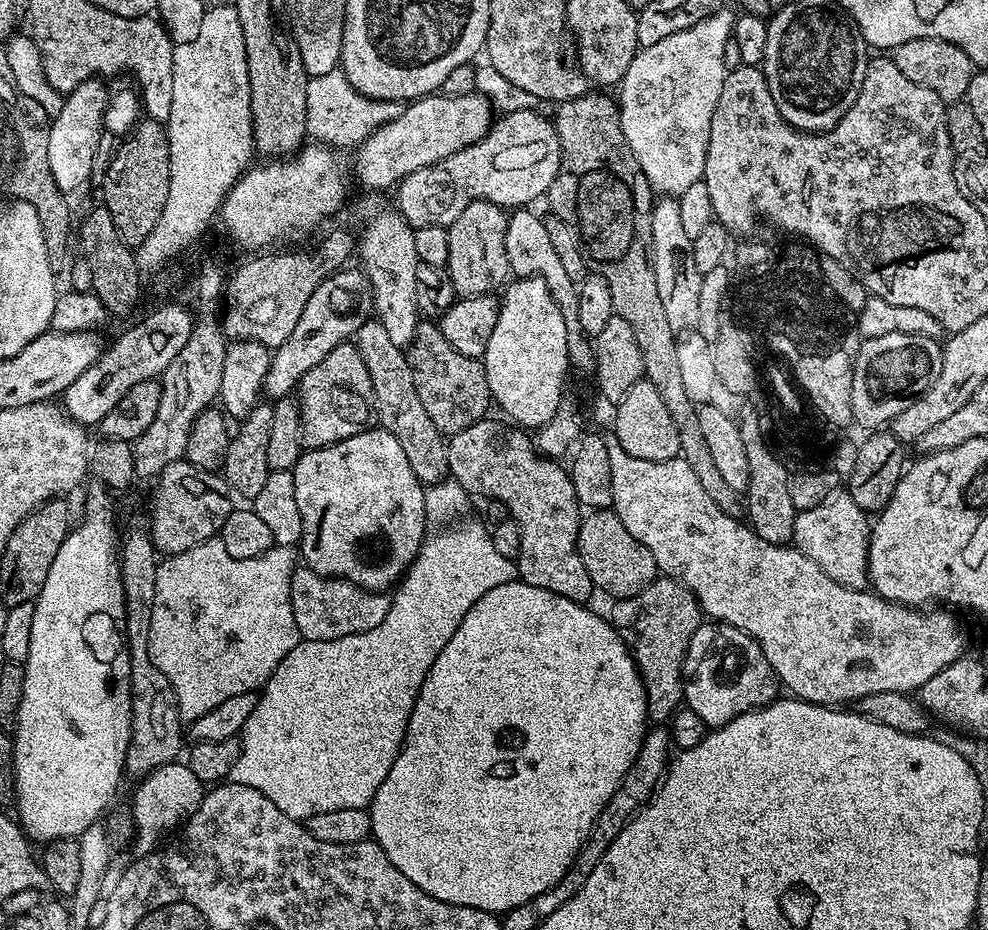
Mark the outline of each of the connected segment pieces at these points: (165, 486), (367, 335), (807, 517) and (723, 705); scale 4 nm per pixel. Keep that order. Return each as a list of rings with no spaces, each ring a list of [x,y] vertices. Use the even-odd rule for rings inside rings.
[[[184,458],[170,462],[162,469],[162,473],[164,479],[155,493],[155,538],[156,541],[159,541],[160,547],[181,552],[213,539],[219,533],[220,527],[226,522],[226,518],[234,510],[228,481],[215,472],[201,472]]]
[[[378,318],[365,319],[364,324],[356,331],[354,343],[360,349],[366,362],[366,370],[372,379],[372,402],[374,416],[379,427],[394,434],[398,442],[402,442],[402,450],[406,450],[406,458],[410,458],[410,466],[421,484],[431,486],[426,492],[426,504],[436,512],[464,512],[468,508],[469,493],[461,484],[447,482],[449,479],[448,450],[445,437],[430,422],[430,414],[422,407],[422,398],[418,398],[418,390],[414,390],[414,374],[409,357],[404,348],[394,346],[390,342],[390,334],[386,334],[386,326]]]
[[[848,491],[831,492],[818,506],[799,511],[792,527],[792,537],[796,550],[814,561],[828,578],[838,582],[843,588],[863,591],[869,585],[867,582],[870,582],[870,518],[854,502]]]
[[[704,622],[694,634],[688,647],[688,655],[684,657],[682,673],[682,696],[686,707],[694,710],[704,720],[709,729],[721,728],[747,712],[754,712],[757,708],[767,708],[777,699],[776,686],[778,677],[770,666],[766,654],[762,654],[760,643],[753,636],[749,636],[743,628],[735,628],[732,624],[723,622]]]

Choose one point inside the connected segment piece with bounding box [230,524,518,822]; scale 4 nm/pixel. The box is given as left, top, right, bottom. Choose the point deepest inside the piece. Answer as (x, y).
(331, 721)

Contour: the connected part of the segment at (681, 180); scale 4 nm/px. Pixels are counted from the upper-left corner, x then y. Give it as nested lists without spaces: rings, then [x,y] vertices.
[[[721,10],[686,30],[662,38],[662,42],[641,47],[618,85],[620,129],[646,174],[648,185],[661,197],[678,198],[703,177],[710,142],[710,122],[726,75],[722,50],[732,35],[733,23],[733,13]]]

